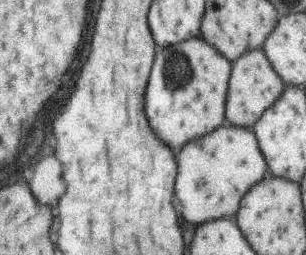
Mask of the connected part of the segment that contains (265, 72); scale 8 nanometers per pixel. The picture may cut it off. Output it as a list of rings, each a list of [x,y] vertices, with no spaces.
[[[262,49],[244,53],[232,63],[226,97],[226,123],[251,129],[284,93],[282,79],[271,67]]]

